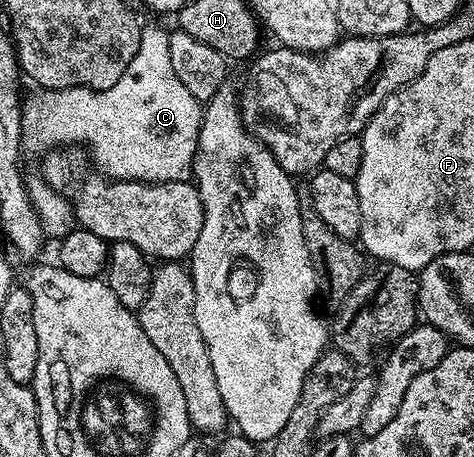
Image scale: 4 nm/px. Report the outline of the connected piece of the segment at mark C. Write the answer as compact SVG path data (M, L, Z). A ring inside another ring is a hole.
M144 25L141 29L141 44L137 48L137 56L133 56L133 60L129 60L129 68L125 68L125 72L121 76L121 80L117 80L117 84L113 84L109 88L105 88L104 90L90 90L87 86L74 86L73 88L61 88L60 90L45 90L40 89L38 92L39 94L35 94L32 96L31 99L26 99L25 102L25 109L22 111L23 115L23 129L29 135L29 142L31 140L32 144L35 146L47 146L45 148L67 148L70 147L72 144L79 144L75 142L84 142L85 145L91 149L91 158L90 161L94 163L96 162L98 173L106 176L108 179L111 180L118 180L120 182L186 182L188 179L192 177L193 174L193 167L195 164L195 149L199 147L199 129L201 128L201 124L203 123L203 106L201 103L196 100L194 96L188 90L185 89L185 84L181 84L181 80L177 80L177 72L173 72L173 63L171 61L171 57L169 56L169 40L171 39L170 33L165 29L162 30L159 26L147 26Z

